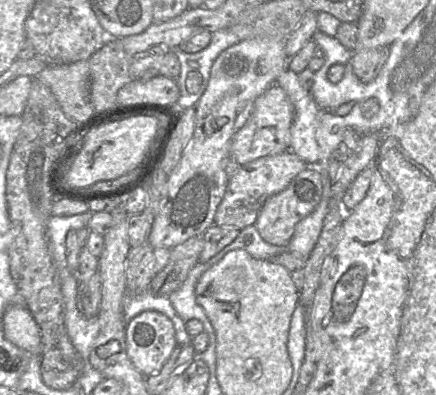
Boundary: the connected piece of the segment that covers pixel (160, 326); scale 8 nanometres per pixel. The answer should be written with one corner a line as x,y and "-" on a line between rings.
143,311
127,323
126,353
145,377
161,370
176,345
173,322
158,311

